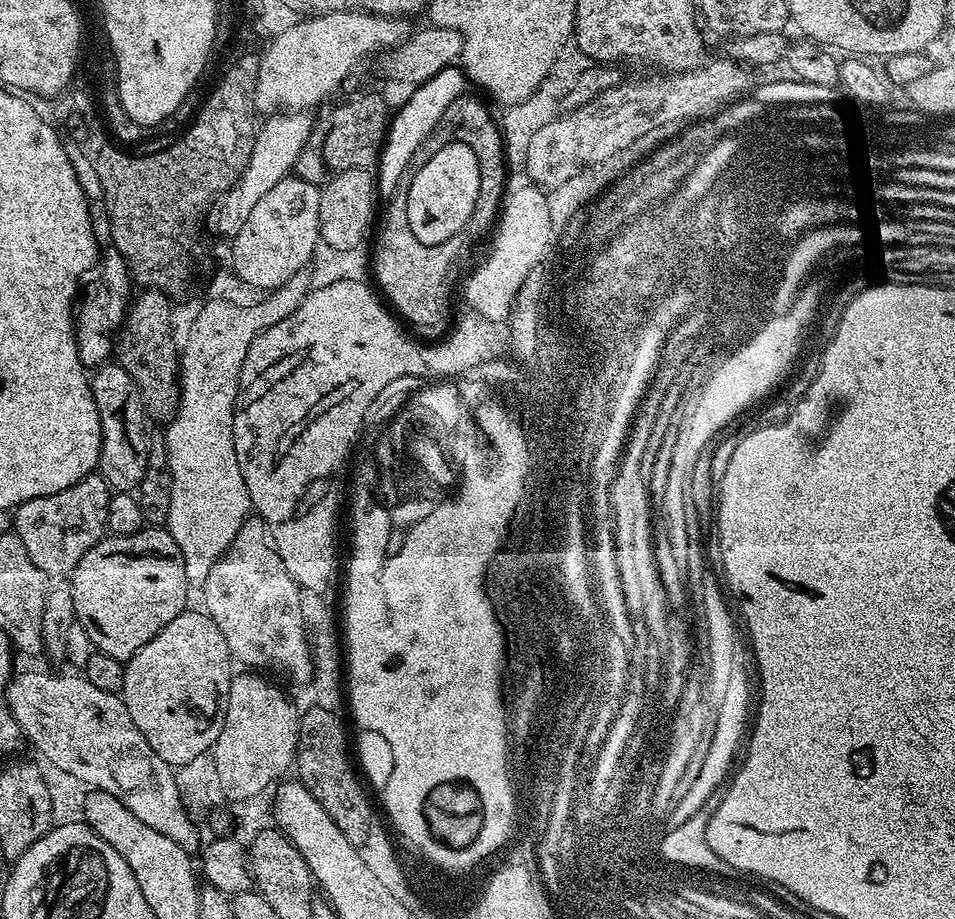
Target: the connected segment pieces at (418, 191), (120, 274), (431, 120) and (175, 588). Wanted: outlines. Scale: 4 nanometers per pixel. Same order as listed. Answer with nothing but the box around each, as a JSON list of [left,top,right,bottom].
[[406,142,480,244],[74,248,134,370],[378,67,466,198],[70,526,190,662]]

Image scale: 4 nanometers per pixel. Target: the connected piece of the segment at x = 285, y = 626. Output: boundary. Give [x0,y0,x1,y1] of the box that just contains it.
[202,514,313,684]

